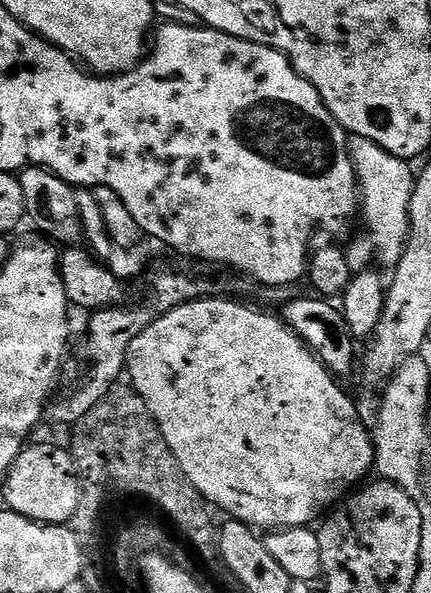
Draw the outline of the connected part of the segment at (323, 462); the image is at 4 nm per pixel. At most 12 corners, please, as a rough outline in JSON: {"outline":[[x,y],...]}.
{"outline":[[195,299],[127,354],[212,508],[306,527],[372,474],[278,314]]}

